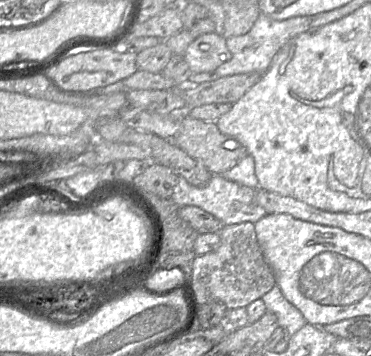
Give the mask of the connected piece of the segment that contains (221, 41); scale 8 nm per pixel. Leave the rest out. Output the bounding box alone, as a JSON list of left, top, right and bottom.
[184,32,232,73]

